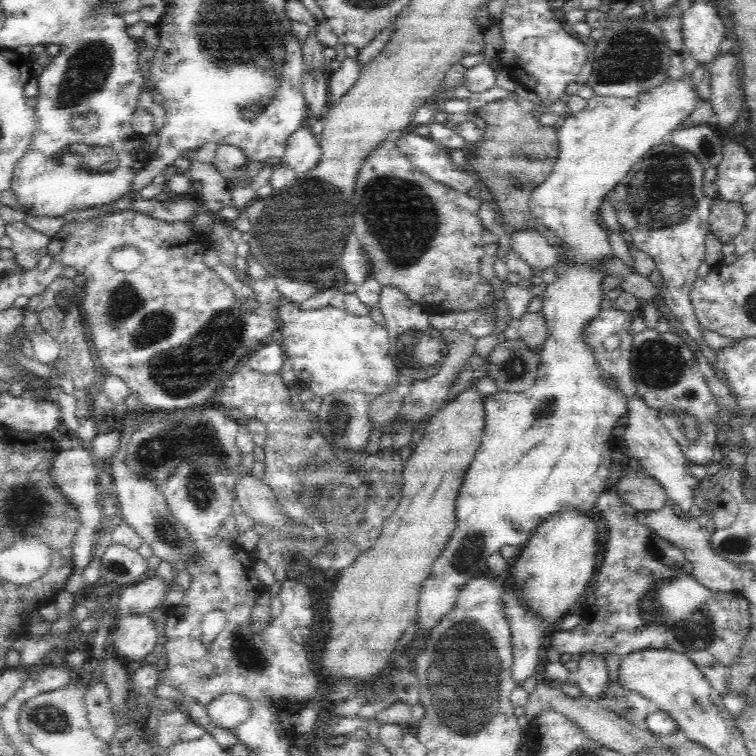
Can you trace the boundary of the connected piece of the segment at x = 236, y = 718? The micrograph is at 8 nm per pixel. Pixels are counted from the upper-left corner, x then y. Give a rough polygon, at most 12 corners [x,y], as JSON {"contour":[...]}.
{"contour":[[223,693],[207,710],[212,725],[232,732],[250,717],[251,704]]}

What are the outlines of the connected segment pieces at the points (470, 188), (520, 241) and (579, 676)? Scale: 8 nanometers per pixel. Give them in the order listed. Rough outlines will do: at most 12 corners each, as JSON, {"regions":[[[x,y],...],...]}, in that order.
{"regions":[[[405,131],[395,143],[413,167],[464,195],[478,180],[448,149]],[[536,229],[516,231],[503,242],[532,269],[554,268],[564,247]],[[583,653],[570,675],[588,699],[609,688],[605,658]]]}

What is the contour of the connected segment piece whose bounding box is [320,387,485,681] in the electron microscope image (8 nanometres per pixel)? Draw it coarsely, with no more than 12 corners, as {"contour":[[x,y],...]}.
{"contour":[[484,395],[445,402],[401,499],[326,602],[326,677],[376,679],[417,618],[481,446]]}

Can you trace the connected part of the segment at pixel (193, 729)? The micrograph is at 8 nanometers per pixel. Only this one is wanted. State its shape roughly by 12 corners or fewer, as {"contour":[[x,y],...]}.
{"contour":[[184,709],[159,718],[156,742],[166,750],[198,740],[206,729]]}

